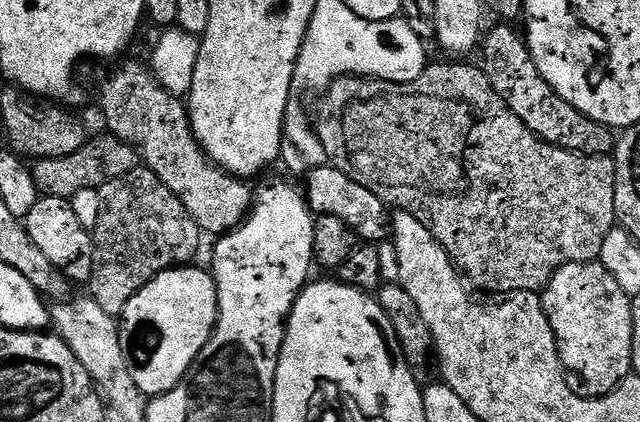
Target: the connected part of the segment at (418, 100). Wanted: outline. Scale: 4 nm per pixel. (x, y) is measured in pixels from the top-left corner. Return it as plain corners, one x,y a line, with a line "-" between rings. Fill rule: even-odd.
429,64
422,71
422,75
418,75
418,79
414,79
414,83
394,83
393,81
378,81
366,77
338,77
327,89
319,94
320,102
316,105
316,117
314,113
314,128
316,137
322,143
322,147
328,156
327,164
333,165
338,171
342,171
342,175
350,175
350,179
354,179
354,183
362,183
362,187
374,191
374,195
378,195
378,199
382,199
384,204
393,210
401,213
409,213
414,215
414,219
418,219
418,223
422,223
422,227
426,227
426,231
430,231
430,235
434,235
434,239
440,246
448,252
448,258
457,270
462,274
463,280
469,286
477,285
480,289
485,289
488,293
500,293
496,295
511,295
514,293
540,293
544,286
548,284
548,280
561,269
563,265
570,263
586,263
587,261
595,261
599,258
602,251
602,243
606,243
606,235
610,235
610,231
617,228
616,208
614,207
614,187
616,186
616,163
611,156
603,157
587,157
585,153
571,153
562,147
554,147
550,143
543,141
538,135
534,135
534,131
530,131
530,127
526,127
526,123
522,123
522,119
518,119
518,115
514,115
514,111
510,111
510,107
506,107
506,103
494,91
494,87
490,83
490,79
486,79
483,68
472,65
435,65

